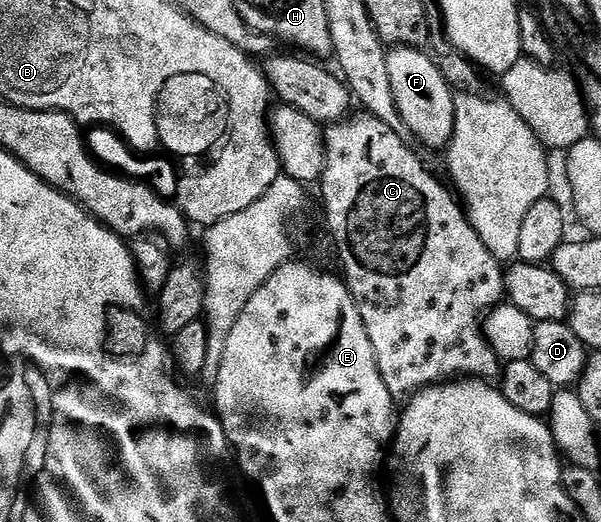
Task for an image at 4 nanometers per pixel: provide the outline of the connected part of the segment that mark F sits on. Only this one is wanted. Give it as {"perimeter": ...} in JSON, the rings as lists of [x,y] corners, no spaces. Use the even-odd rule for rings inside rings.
{"perimeter":[[[397,47],[388,50],[389,81],[393,81],[393,97],[397,97],[397,109],[401,113],[405,125],[409,125],[409,129],[413,129],[416,140],[420,144],[423,142],[427,147],[443,149],[448,146],[454,135],[454,97],[456,92],[445,81],[438,62],[434,58],[430,59],[426,55],[427,53],[426,50],[417,47]]]}

